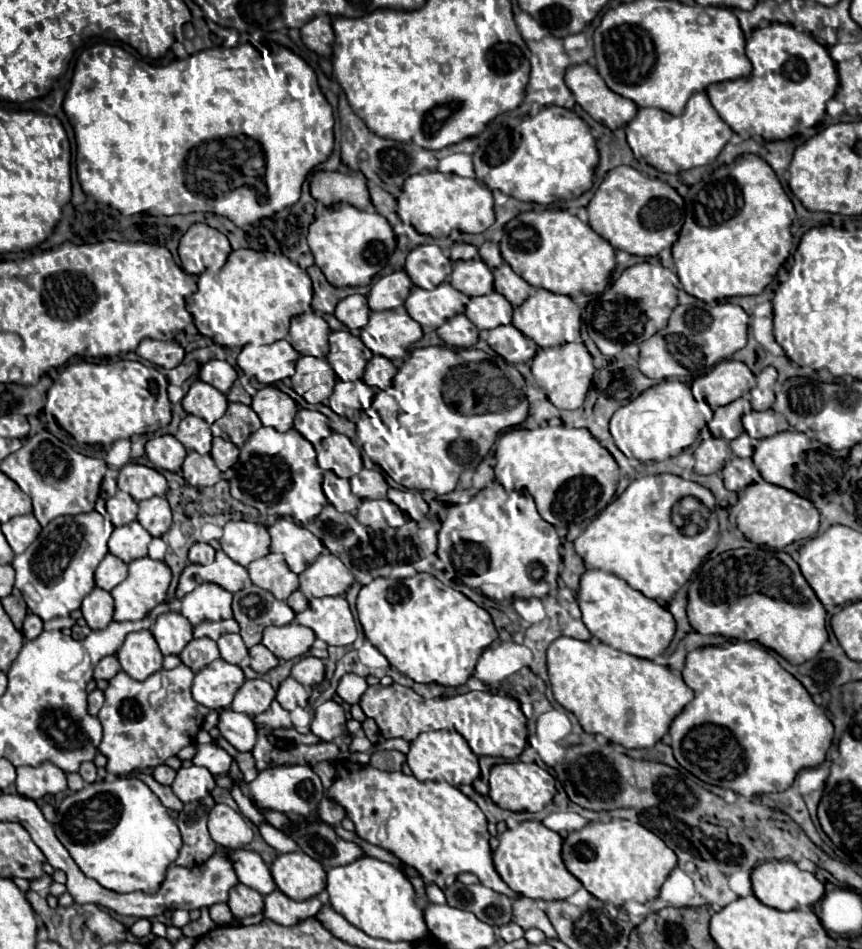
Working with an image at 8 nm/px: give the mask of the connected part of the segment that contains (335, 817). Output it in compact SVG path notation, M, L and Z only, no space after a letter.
M322 799L322 801L318 803L316 815L318 815L322 821L330 823L330 825L338 825L338 823L346 817L344 809L342 809L340 805L336 805L334 801L330 801L330 799Z

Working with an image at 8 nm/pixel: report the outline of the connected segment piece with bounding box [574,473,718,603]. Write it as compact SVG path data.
M660 473L632 481L628 489L614 499L574 541L574 549L584 559L586 571L602 569L614 573L646 597L656 599L658 603L668 603L702 565L704 557L716 547L718 541L718 527L714 523L694 537L684 535L672 523L672 505L686 495L700 499L710 511L716 509L710 489L678 475Z

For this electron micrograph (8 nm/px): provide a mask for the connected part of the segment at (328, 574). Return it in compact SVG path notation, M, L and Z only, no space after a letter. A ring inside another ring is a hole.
M322 553L318 559L300 575L300 591L312 597L344 595L352 585L352 571L332 553Z

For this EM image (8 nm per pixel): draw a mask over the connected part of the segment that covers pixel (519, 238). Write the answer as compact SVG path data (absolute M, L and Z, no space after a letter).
M560 209L524 211L508 221L500 253L526 283L568 297L576 293L602 293L610 285L616 267L614 247L594 233L588 223Z

